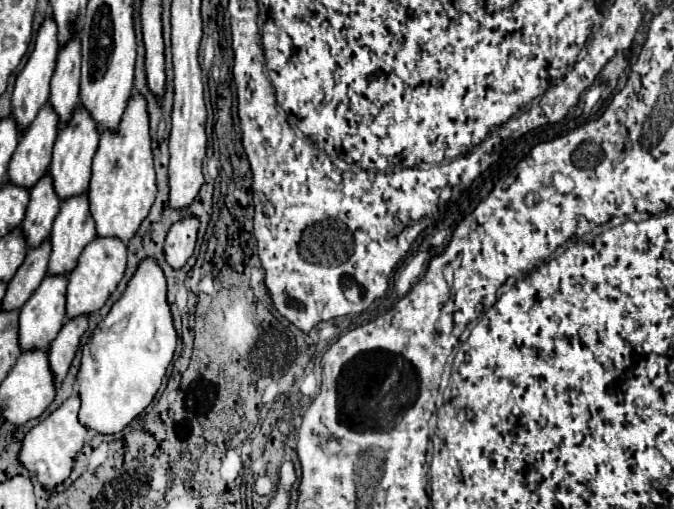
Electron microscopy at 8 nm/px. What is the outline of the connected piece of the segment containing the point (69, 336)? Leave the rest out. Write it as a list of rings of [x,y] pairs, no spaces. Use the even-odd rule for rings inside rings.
[[[88,315],[72,317],[64,323],[64,327],[56,335],[56,339],[50,343],[50,349],[48,349],[50,367],[54,371],[54,377],[56,377],[58,385],[62,383],[62,379],[68,373],[68,367],[70,367],[76,351],[78,351],[80,337],[84,335],[86,329],[88,329]]]

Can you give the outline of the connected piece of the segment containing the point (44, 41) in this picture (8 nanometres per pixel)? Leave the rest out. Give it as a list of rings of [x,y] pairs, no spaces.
[[[46,15],[40,29],[38,29],[38,35],[34,41],[34,51],[30,53],[24,69],[16,77],[16,85],[14,85],[14,93],[12,93],[12,115],[14,115],[20,131],[24,131],[34,121],[34,117],[38,115],[38,111],[42,109],[42,105],[50,97],[50,79],[54,73],[56,57],[58,57],[58,49],[60,49],[56,29],[58,27],[56,27],[52,15]]]

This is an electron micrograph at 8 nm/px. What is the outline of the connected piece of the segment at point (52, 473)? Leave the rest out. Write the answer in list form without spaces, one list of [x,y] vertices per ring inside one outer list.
[[[74,393],[50,417],[46,417],[36,427],[32,427],[24,437],[20,461],[30,473],[34,473],[38,477],[38,481],[46,489],[54,489],[56,485],[60,485],[70,475],[74,457],[84,445],[88,429],[84,429],[84,425],[80,425],[78,409],[80,409],[80,397]]]

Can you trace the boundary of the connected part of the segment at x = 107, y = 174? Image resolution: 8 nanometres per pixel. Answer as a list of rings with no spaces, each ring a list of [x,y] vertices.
[[[138,93],[128,99],[128,107],[114,131],[104,129],[92,163],[92,179],[88,187],[90,213],[96,221],[100,237],[120,237],[130,241],[148,215],[156,199],[156,175],[150,145],[150,117],[146,99]]]

